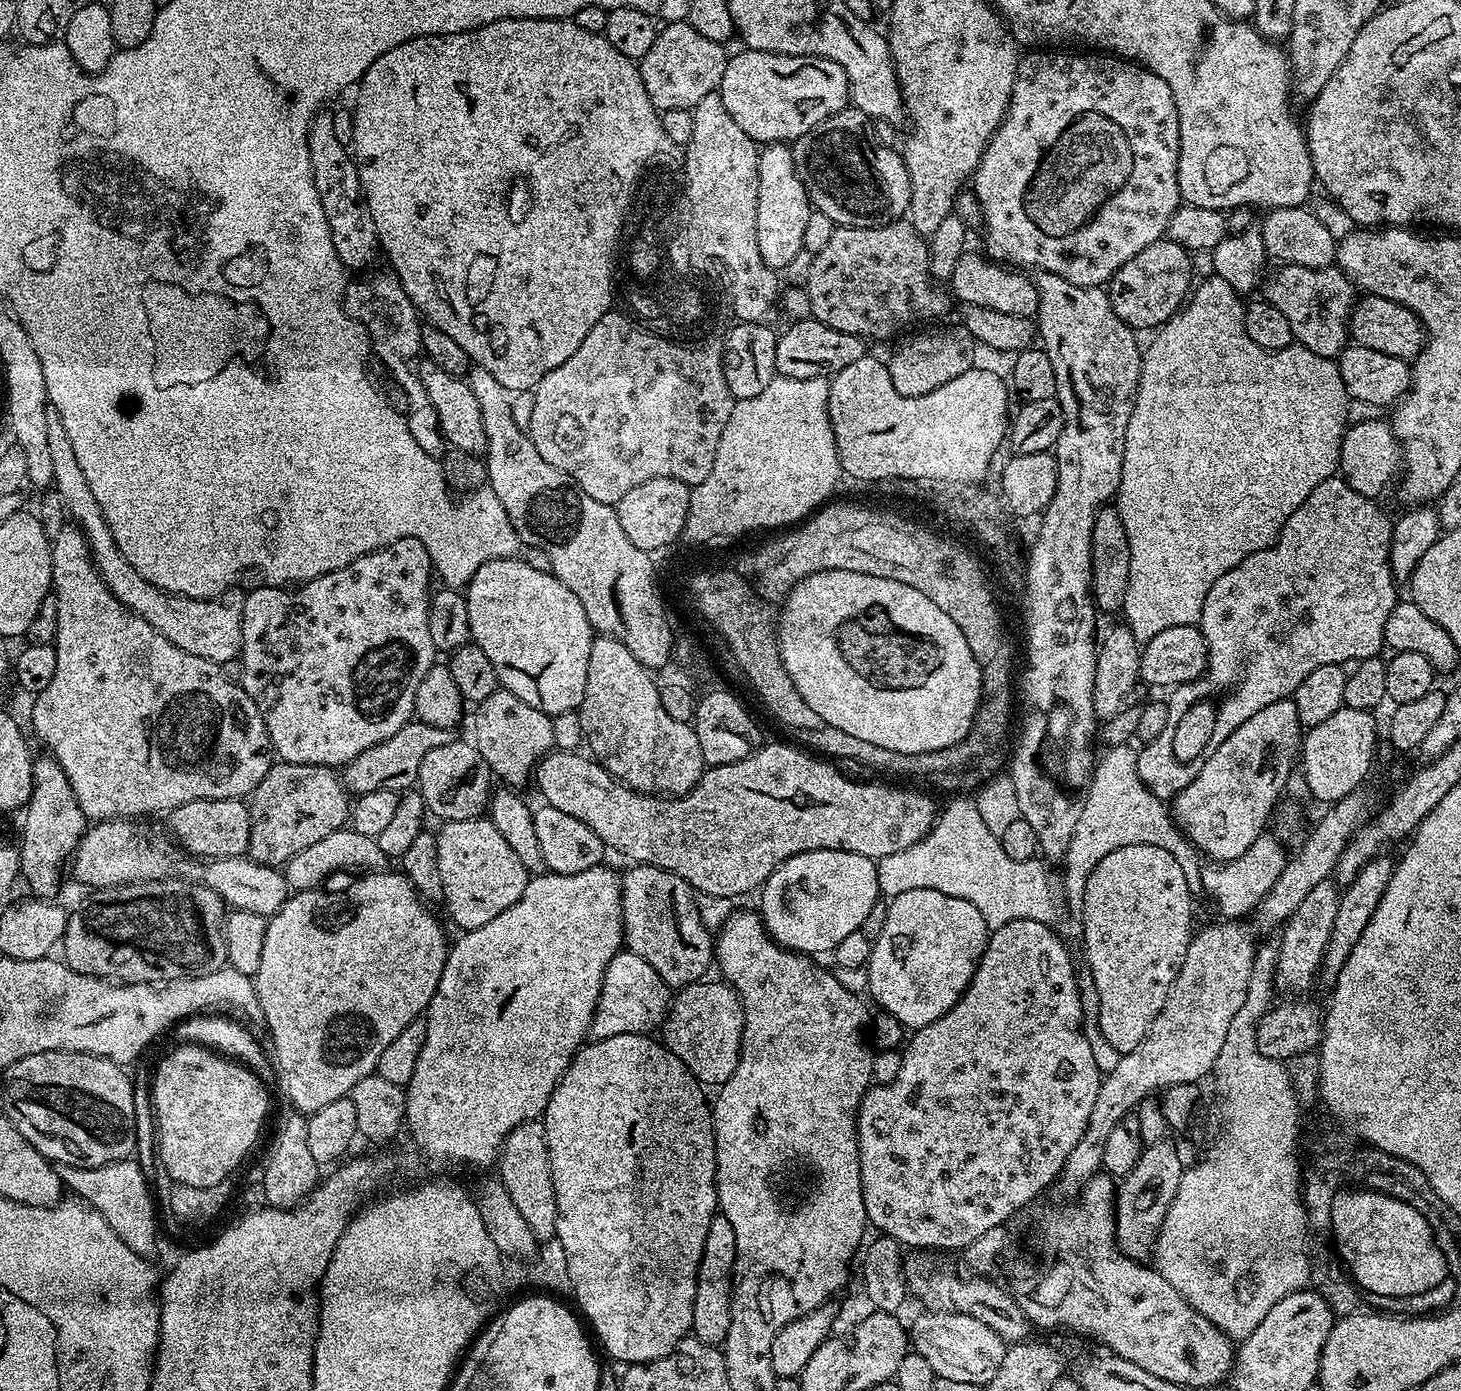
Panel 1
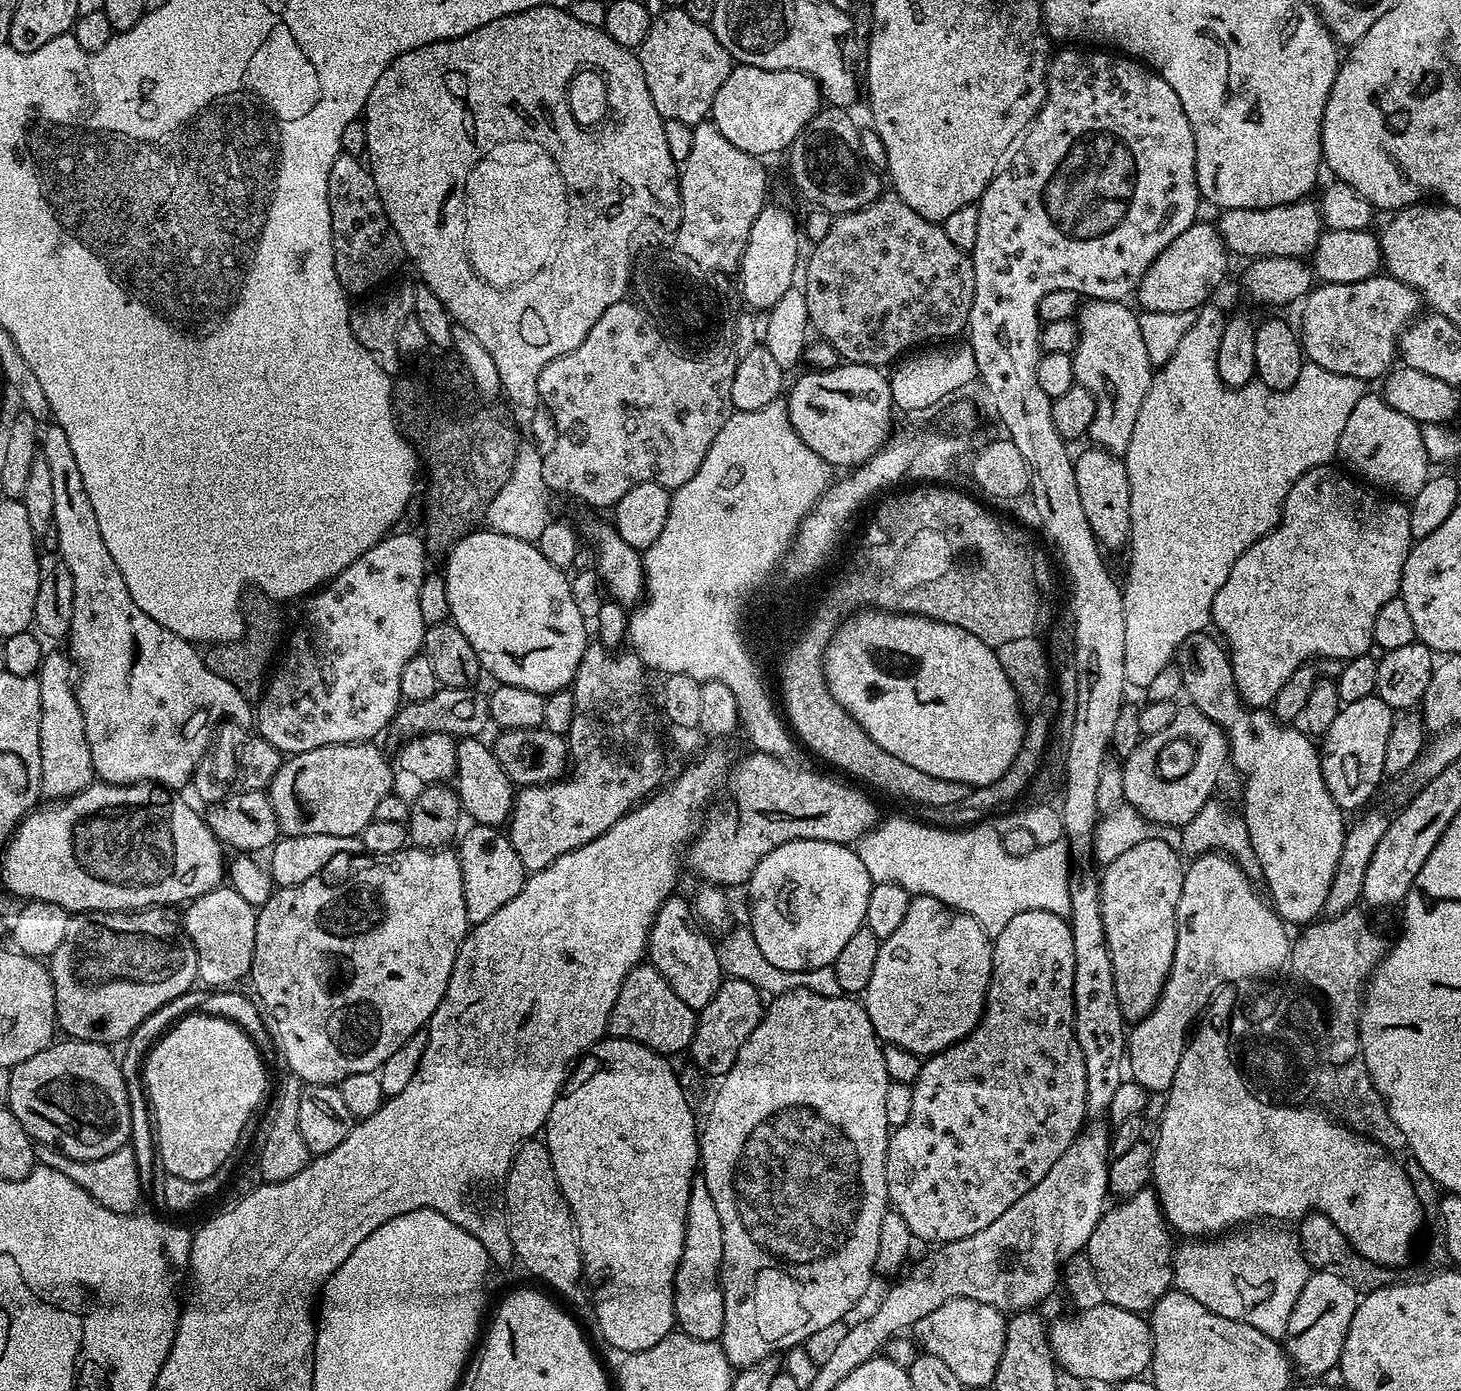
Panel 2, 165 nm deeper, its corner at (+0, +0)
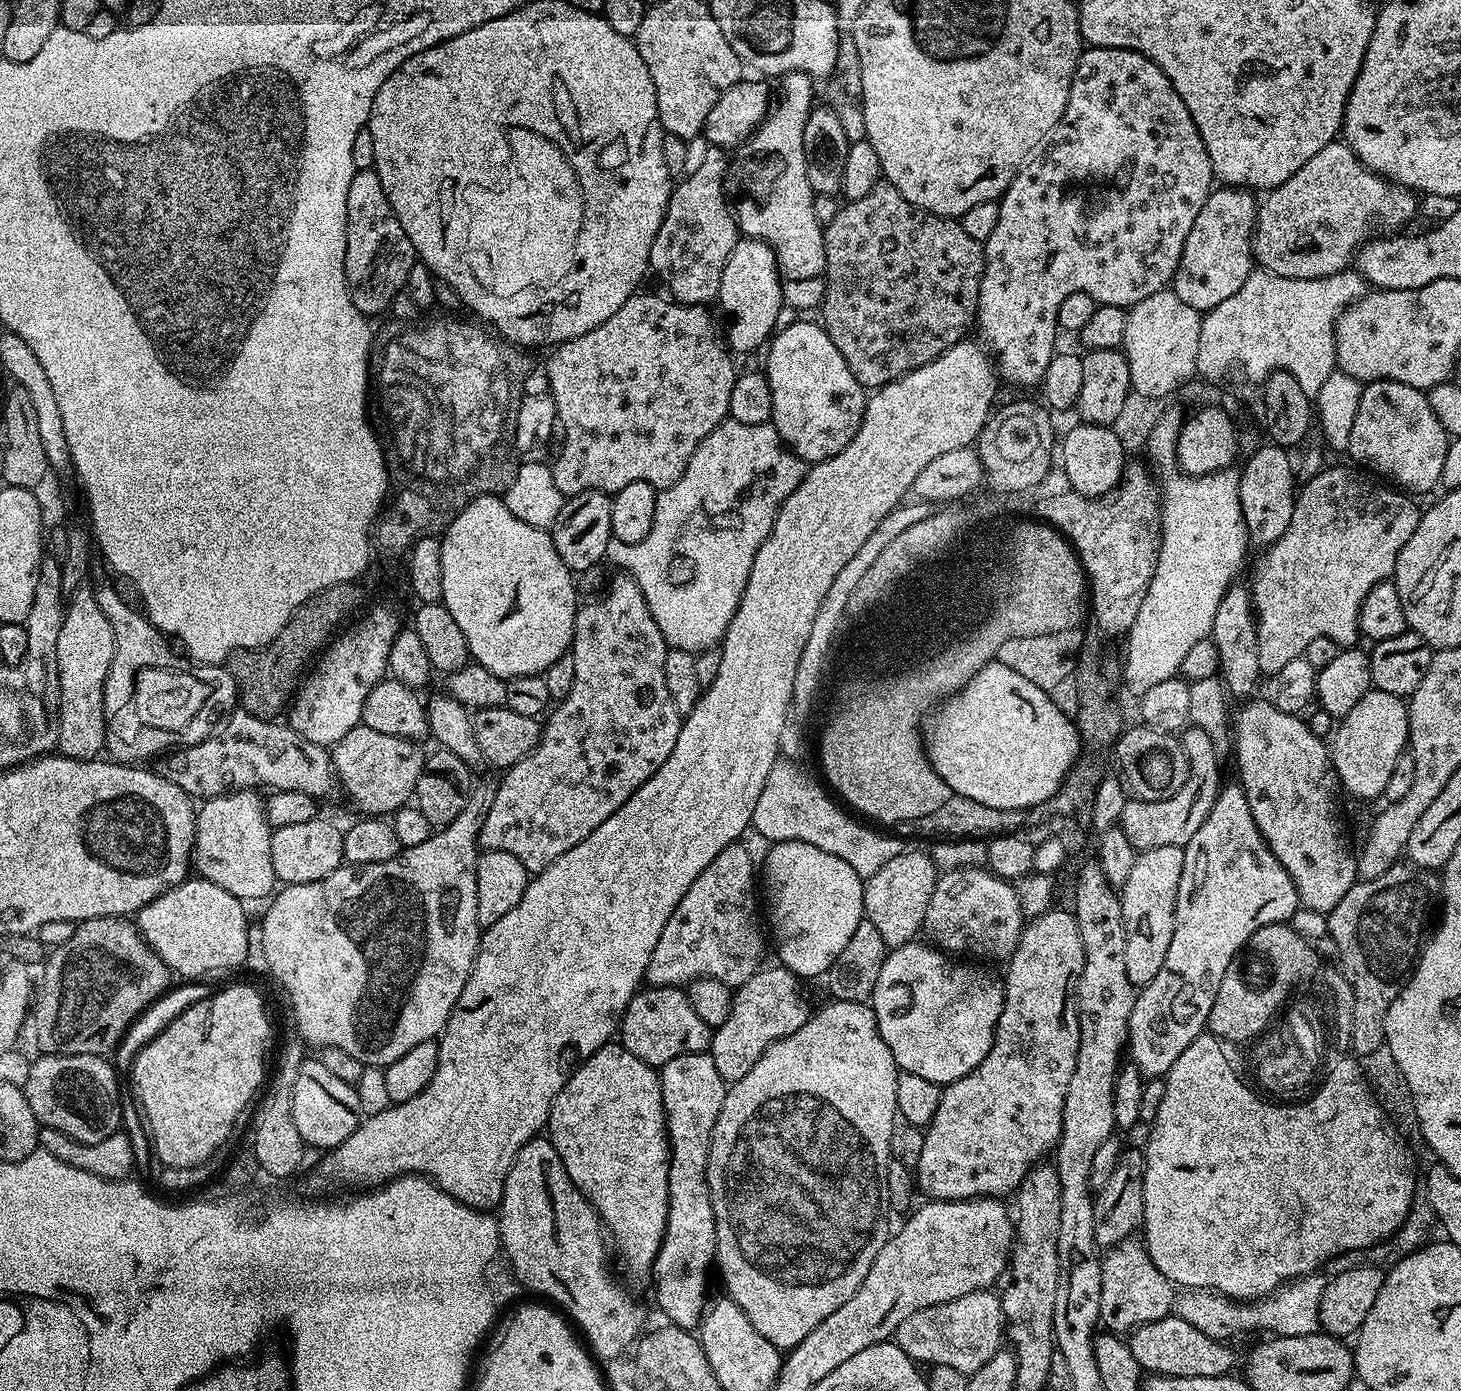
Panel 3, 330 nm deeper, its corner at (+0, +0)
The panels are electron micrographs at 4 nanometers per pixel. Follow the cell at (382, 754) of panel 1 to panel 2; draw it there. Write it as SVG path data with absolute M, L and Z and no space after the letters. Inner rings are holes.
M441 687L430 698L422 702L409 700L401 703L391 724L388 725L387 735L392 735L399 742L413 740L415 736L426 734L446 734L453 738L476 738L481 735L484 727L489 727L488 696L479 692L479 687L445 688Z

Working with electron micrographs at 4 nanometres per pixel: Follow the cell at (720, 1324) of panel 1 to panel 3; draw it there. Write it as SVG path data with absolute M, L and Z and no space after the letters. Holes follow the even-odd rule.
M708 1052L670 1058L670 1062L659 1069L659 1073L664 1117L668 1127L668 1221L664 1241L650 1273L650 1281L656 1287L656 1304L660 1307L661 1314L668 1319L665 1321L669 1325L692 1330L704 1319L704 1309L710 1300L708 1271L713 1271L716 1258L716 1219L708 1189L708 1155L714 1122L718 1122L718 1114L722 1114L722 1102L729 1085L725 1084L722 1074L718 1074L718 1066L714 1066L714 1058Z

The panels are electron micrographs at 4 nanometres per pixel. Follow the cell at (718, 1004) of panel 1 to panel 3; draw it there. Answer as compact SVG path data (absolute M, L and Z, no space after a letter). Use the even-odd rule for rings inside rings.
M783 966L775 967L761 967L760 971L753 974L745 984L733 991L730 1018L726 1018L726 1022L722 1022L722 1026L715 1028L712 1033L710 1055L714 1058L714 1066L718 1066L718 1074L722 1074L725 1084L729 1086L746 1078L746 1073L754 1067L754 1062L762 1058L762 1054L775 1040L794 1034L794 1030L798 1030L808 1021L810 1007L808 1008L803 994L800 993L801 981L790 969Z

